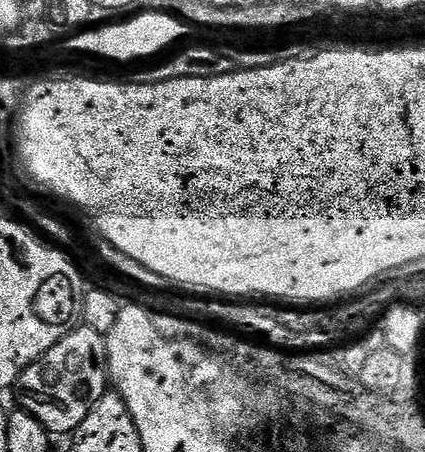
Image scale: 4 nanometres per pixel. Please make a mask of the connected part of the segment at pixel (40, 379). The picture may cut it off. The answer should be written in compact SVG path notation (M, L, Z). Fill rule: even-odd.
M81 325L22 372L18 383L18 406L37 418L49 434L68 436L79 428L82 420L86 420L94 404L104 397L109 386L108 344L105 335Z

